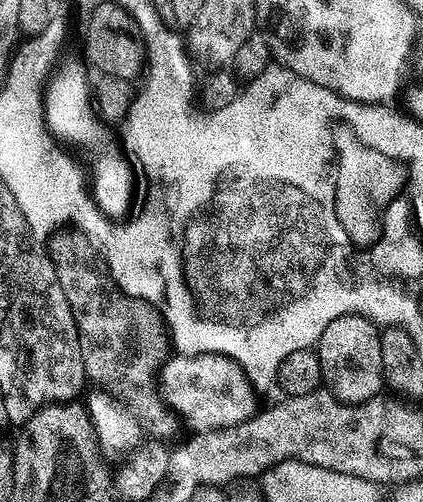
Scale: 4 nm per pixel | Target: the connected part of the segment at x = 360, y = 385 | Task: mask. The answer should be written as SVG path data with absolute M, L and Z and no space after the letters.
M359 313L335 317L335 321L331 321L327 329L323 329L323 337L319 337L315 350L319 357L324 386L332 391L336 399L343 403L366 403L382 394L385 374L378 324L365 319Z

